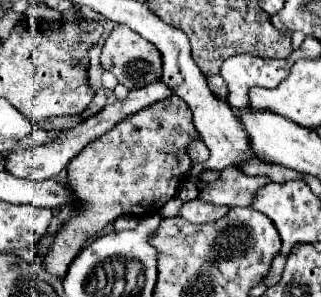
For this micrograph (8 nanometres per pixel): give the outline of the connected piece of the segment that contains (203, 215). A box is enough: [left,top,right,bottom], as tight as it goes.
[182,200,230,224]

